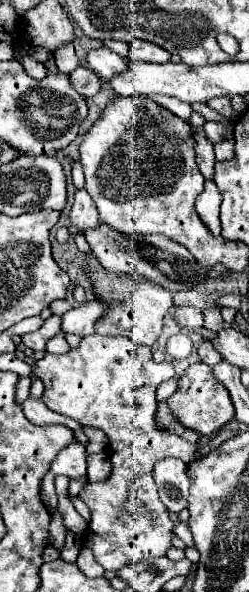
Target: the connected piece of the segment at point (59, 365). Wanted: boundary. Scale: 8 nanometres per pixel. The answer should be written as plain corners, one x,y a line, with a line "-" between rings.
92,334
92,336
84,338
76,350
70,350
68,354
58,356
58,354
50,354
50,352
46,352
44,358
40,358
40,360
32,366
32,372
34,372
34,374
44,382
44,386
46,386
46,390
44,390
44,398
42,398
42,400
44,400
44,404
46,404
50,410
54,410
54,412
58,412
58,414
64,414
64,416
70,416
70,418
74,418
74,420
76,420
78,424
82,424
82,426
100,428
100,430
108,436
108,450
112,452
112,454
110,454
110,462
112,462
112,474
110,474
110,478
104,480
104,482
92,484
92,486
88,486
86,490
82,490
82,492
78,494
78,496
88,504
88,508
90,508
90,516
92,516
90,522
88,522
88,537
84,536
82,546
88,548
88,550
92,550
92,554
96,556
96,562
98,562
104,570
118,570
118,568
122,568
122,566
124,566
126,562
130,562
130,560
144,560
144,558
164,556
166,550
172,546
172,544
170,544
170,538
172,538
174,522
168,518
168,512
166,512
164,504
158,500
156,486
154,486
154,480
152,480
152,468
154,468
154,464
156,464
158,460
168,458
168,456
172,456
172,458
180,458
180,460
184,460
184,462
192,462
192,460
196,458
196,454
198,454
196,444
186,442
186,440
182,440
180,436
176,436
176,434
172,434
172,432
162,432
162,430
158,430
158,428
156,428
156,422
154,422
154,414
156,414
156,398
154,398
154,396
156,396
156,388
158,388
164,380
170,380
170,378
176,374
174,368
172,368
172,364
168,364
168,362
156,364
154,358
152,358
150,348
148,348
148,346
140,346
140,344
134,344
130,338
124,338
124,336
108,338
108,336

